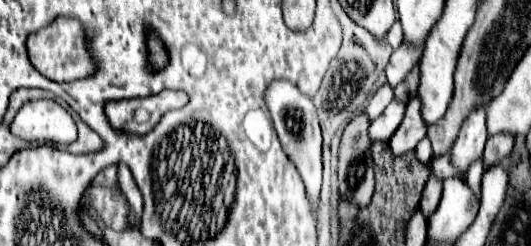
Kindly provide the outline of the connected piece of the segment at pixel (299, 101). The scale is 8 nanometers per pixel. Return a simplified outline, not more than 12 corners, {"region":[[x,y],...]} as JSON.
{"region":[[285,79],[263,99],[317,209],[321,129],[313,101]]}

